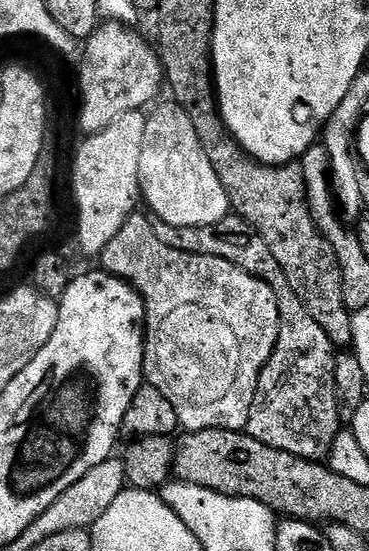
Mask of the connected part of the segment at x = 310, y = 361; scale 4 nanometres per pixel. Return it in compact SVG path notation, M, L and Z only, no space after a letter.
M228 217L207 227L177 227L168 225L162 219L154 219L153 225L156 237L160 237L168 249L232 261L232 265L264 281L272 293L276 293L280 313L278 340L272 357L260 373L256 397L252 401L244 431L256 441L272 449L280 449L280 453L292 453L301 459L325 460L338 432L344 427L344 412L338 406L336 393L336 348L332 341L328 341L328 333L324 333L324 329L312 321L300 297L292 293L292 285L288 285L288 277L284 277L276 257L272 257L272 249L264 245L264 237L237 217Z

